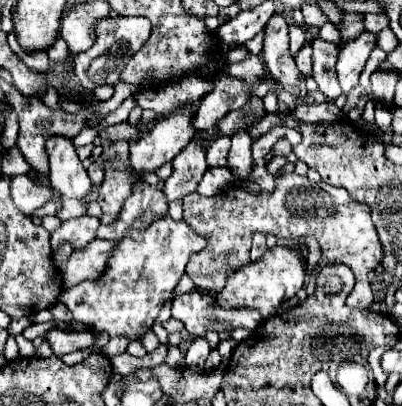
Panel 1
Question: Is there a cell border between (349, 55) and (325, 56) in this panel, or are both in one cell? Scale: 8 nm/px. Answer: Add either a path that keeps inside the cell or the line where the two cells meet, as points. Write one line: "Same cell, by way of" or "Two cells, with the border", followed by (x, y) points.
Two cells, with the border (339, 49), (335, 69), (338, 84), (340, 85), (340, 88), (342, 89), (342, 92), (344, 94)

